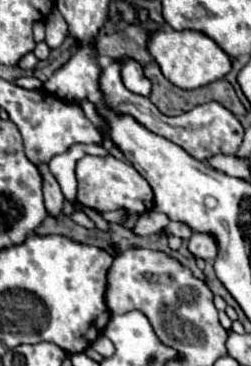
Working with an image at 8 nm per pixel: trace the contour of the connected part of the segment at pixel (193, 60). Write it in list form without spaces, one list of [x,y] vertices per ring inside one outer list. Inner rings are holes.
[[[183,29],[183,31],[149,31],[147,51],[161,67],[167,81],[181,89],[197,89],[211,81],[223,79],[231,71],[229,55],[205,33]]]

